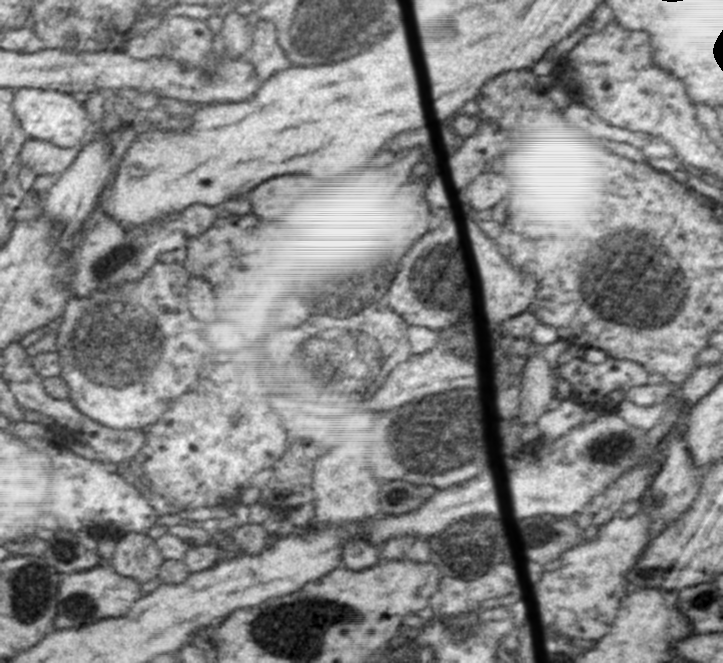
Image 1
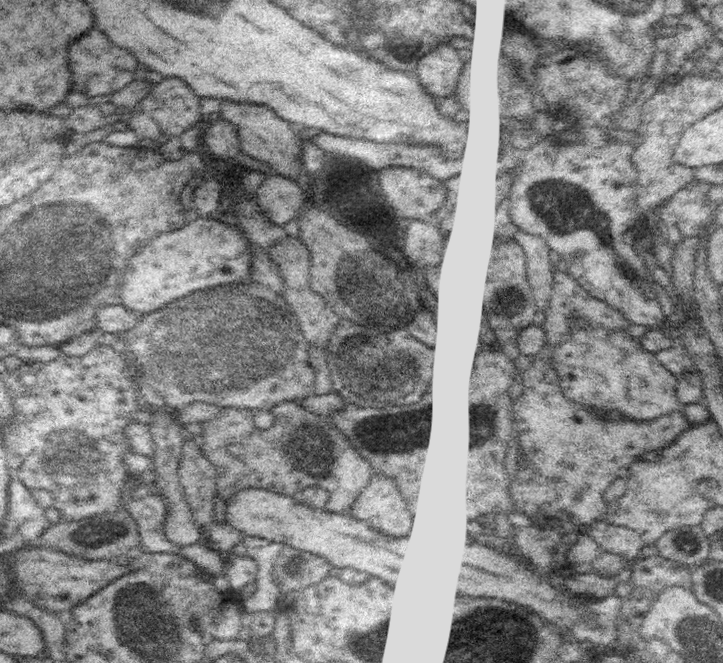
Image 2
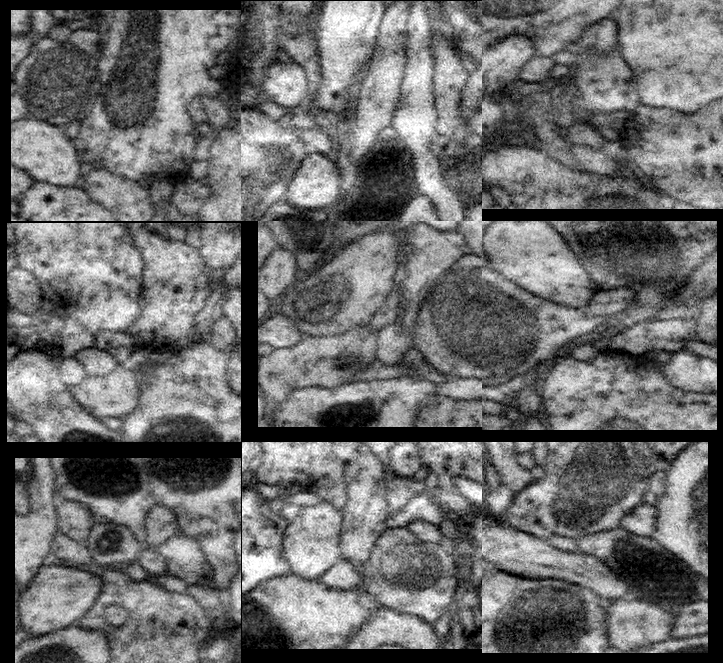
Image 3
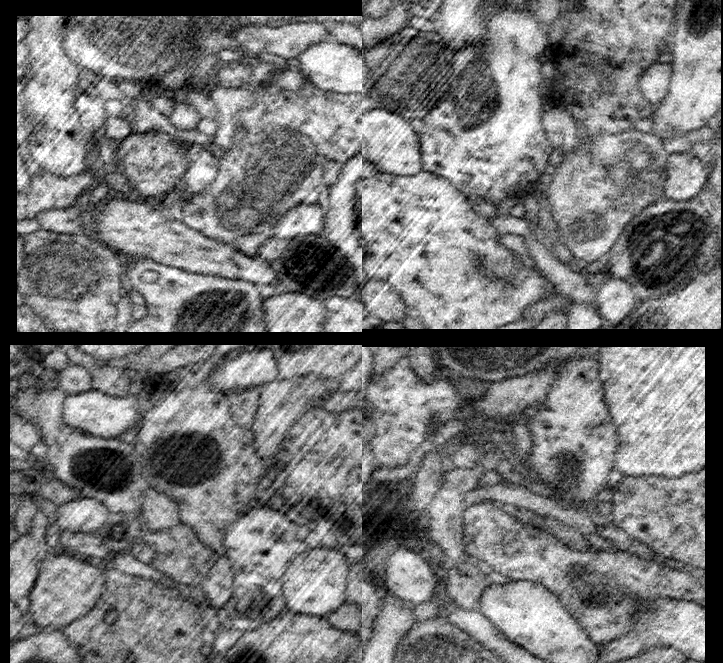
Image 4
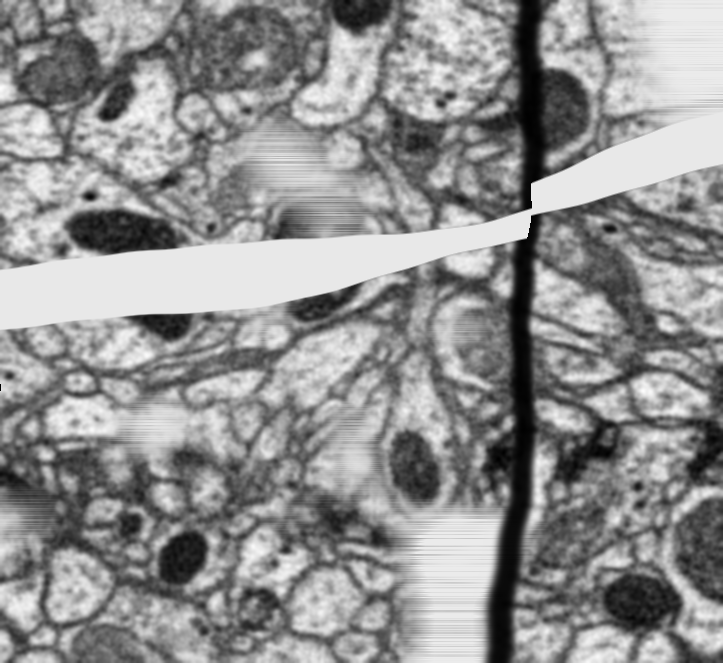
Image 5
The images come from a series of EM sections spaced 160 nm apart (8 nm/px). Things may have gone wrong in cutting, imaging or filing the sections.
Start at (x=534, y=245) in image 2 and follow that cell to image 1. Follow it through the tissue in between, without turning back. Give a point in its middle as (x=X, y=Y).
(x=202, y=304)

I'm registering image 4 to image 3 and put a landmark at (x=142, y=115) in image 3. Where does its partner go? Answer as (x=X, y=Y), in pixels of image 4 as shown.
(x=491, y=102)

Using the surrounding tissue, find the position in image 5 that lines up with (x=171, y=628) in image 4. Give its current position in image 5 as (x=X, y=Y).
(x=175, y=633)

